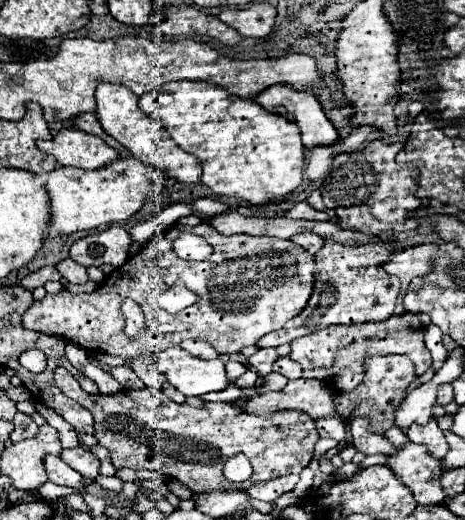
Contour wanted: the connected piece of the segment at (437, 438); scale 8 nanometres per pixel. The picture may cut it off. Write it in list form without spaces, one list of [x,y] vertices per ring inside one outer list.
[[[434,419],[428,421],[428,425],[412,425],[408,429],[408,439],[412,443],[420,443],[428,447],[428,453],[436,459],[442,459],[448,453],[448,443]]]

